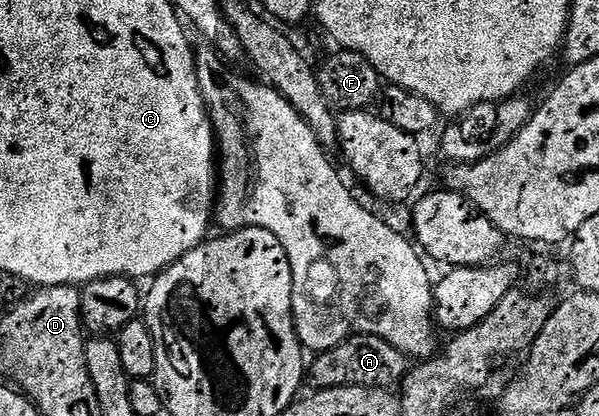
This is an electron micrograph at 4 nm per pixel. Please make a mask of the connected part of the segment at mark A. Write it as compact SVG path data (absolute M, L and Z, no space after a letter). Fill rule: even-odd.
M355 335L328 351L319 352L313 359L306 369L306 381L313 390L346 385L386 389L395 386L408 370L404 354L382 338L370 335Z

